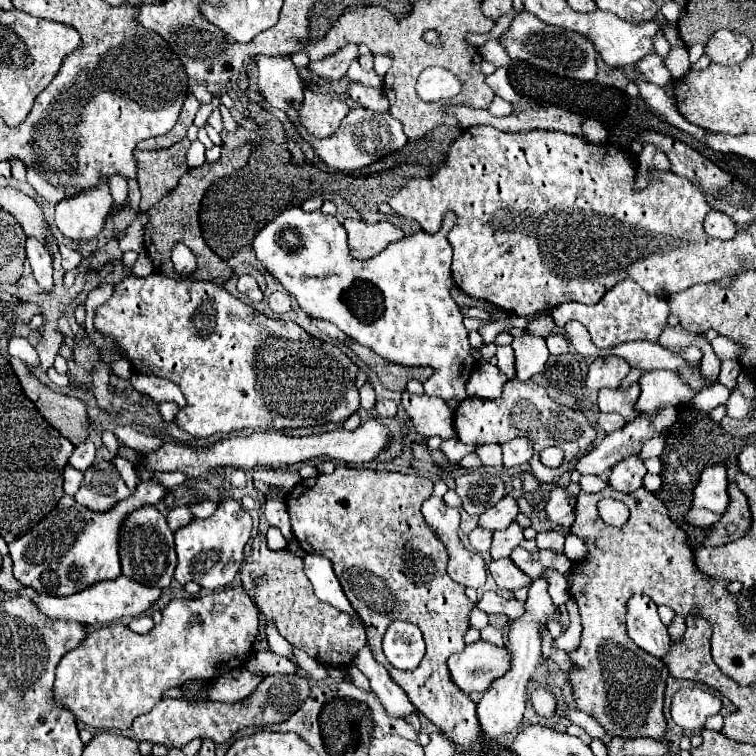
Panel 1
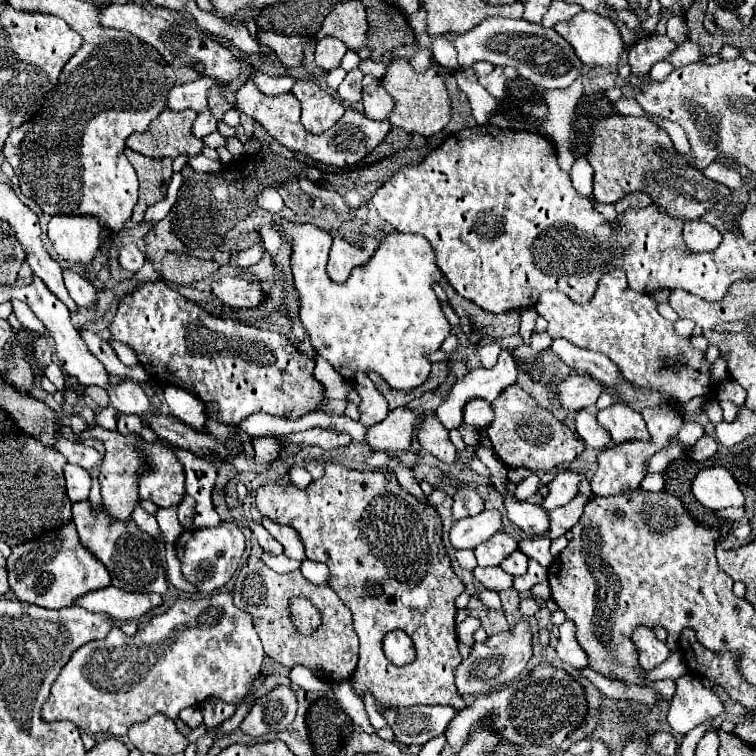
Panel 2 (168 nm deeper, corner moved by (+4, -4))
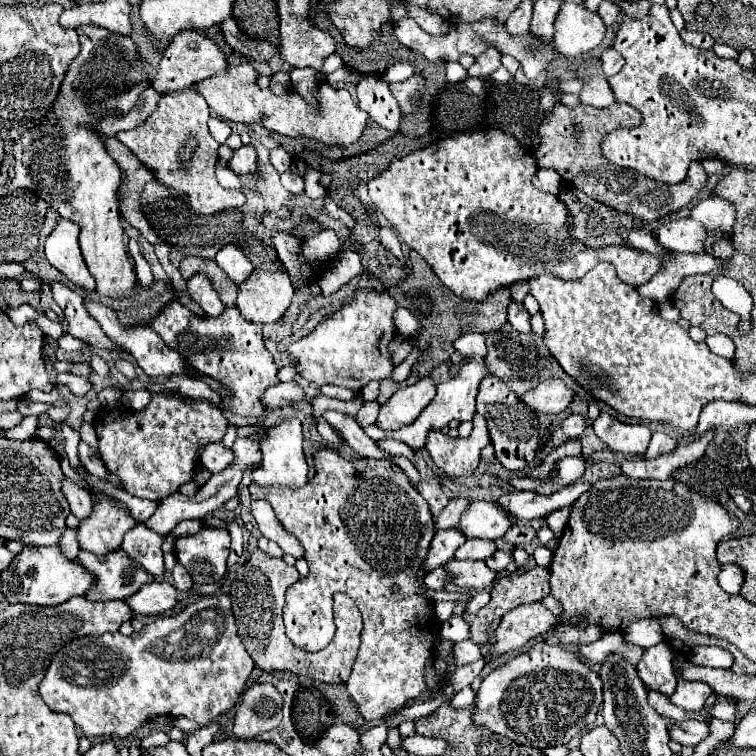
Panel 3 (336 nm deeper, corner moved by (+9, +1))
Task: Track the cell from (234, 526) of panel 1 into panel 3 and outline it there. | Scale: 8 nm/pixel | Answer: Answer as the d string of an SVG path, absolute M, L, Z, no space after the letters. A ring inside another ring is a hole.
M202 526L192 536L180 536L174 542L176 560L188 570L194 582L220 582L226 574L230 554L230 534L224 528Z

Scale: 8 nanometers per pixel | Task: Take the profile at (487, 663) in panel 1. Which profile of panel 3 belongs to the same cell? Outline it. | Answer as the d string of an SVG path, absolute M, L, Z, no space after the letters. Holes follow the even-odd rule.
M538 602L524 604L508 612L502 622L498 624L494 632L494 642L484 658L488 664L498 664L500 658L508 652L514 652L516 648L522 650L528 640L532 640L538 634L544 634L556 626L554 614L544 608Z

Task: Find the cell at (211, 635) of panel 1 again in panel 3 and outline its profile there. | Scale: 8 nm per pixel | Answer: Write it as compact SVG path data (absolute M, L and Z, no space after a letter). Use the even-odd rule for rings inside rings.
M212 594L184 606L174 616L162 616L156 622L146 624L142 632L132 632L132 636L108 632L102 636L72 640L52 658L44 680L40 682L40 696L54 712L68 714L74 724L82 728L84 736L102 738L116 734L122 738L158 714L188 716L198 722L198 726L210 724L236 704L236 698L246 688L252 670L252 656L240 640L230 598L226 594ZM176 630L184 632L184 638L166 638Z

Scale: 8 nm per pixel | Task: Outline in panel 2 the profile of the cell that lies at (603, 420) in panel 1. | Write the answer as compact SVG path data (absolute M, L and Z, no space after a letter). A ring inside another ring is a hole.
M579 411L577 413L577 419L575 419L575 431L577 431L577 437L593 447L593 449L607 449L611 445L609 437L605 437L605 429L601 429L597 425L597 419L593 413L589 411Z

